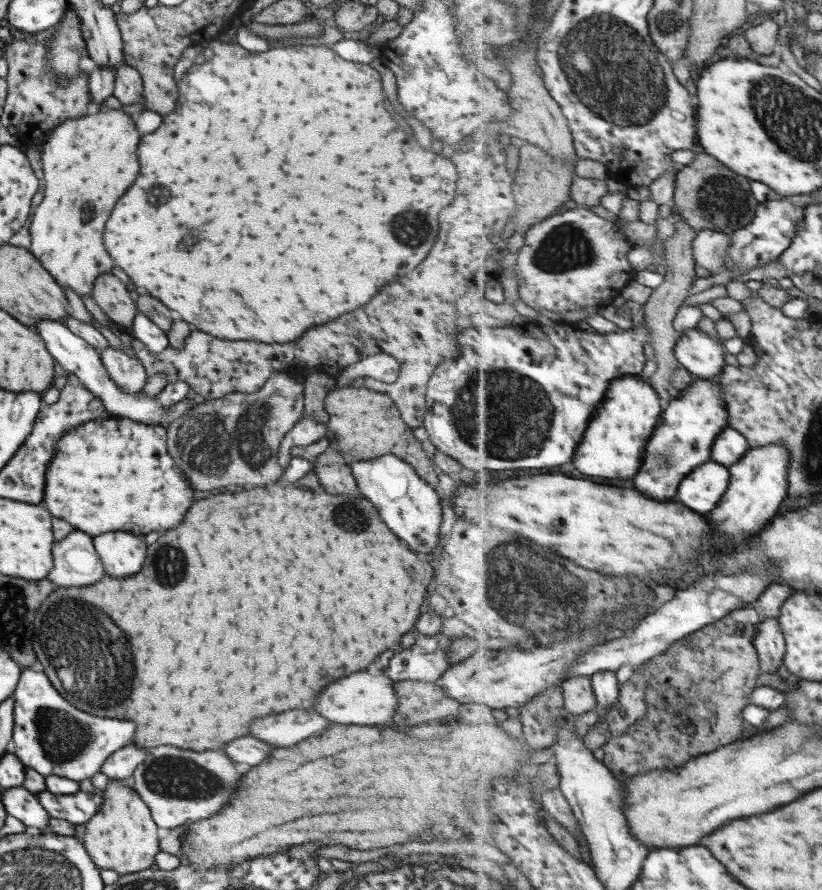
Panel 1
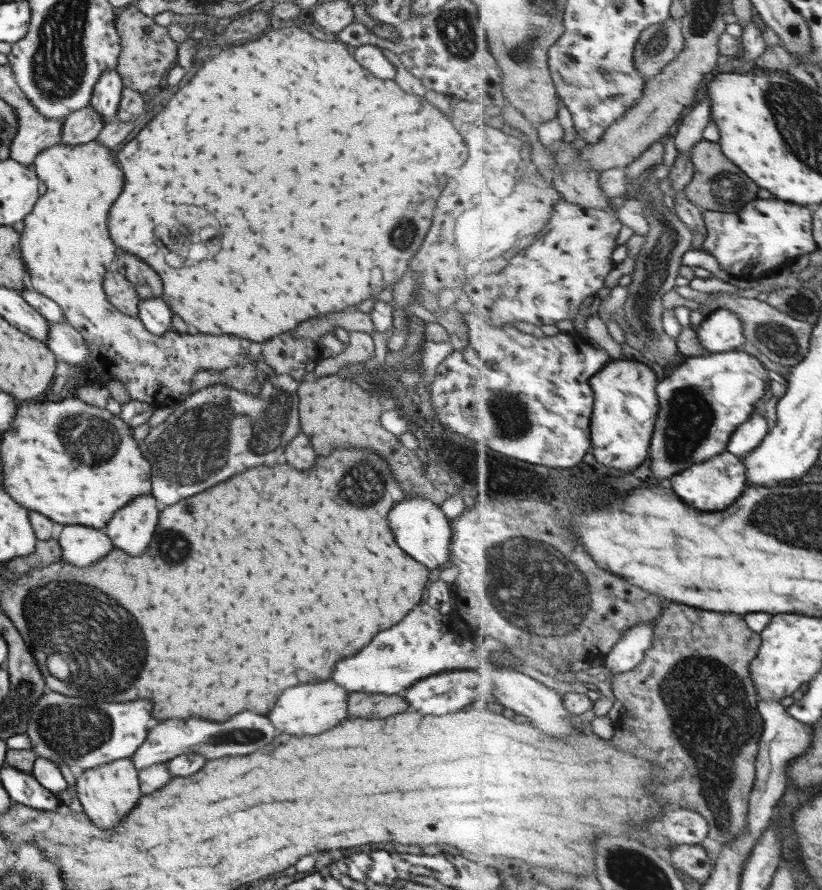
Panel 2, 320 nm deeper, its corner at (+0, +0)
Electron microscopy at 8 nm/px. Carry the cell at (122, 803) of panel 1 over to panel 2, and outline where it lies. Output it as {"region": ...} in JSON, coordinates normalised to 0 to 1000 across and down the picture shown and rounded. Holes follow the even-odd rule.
{"region":[[[145,852],[142,855],[95,867],[91,887],[100,908],[105,910],[102,915],[107,915],[109,921],[127,933],[144,926],[158,910],[162,910],[174,893],[169,882],[168,865],[158,852]]]}

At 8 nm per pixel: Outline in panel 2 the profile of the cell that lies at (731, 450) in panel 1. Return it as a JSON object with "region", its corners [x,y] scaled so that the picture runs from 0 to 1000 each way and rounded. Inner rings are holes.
{"region":[[[918,463],[914,471],[901,476],[901,481],[893,487],[887,507],[898,512],[917,508],[932,494],[938,482],[932,466]]]}

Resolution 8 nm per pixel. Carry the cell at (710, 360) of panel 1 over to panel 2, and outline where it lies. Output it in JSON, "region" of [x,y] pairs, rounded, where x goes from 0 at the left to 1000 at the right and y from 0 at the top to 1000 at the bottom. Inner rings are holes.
{"region":[[[876,346],[860,354],[849,371],[863,398],[895,394],[912,384],[906,374],[904,357],[891,347]]]}

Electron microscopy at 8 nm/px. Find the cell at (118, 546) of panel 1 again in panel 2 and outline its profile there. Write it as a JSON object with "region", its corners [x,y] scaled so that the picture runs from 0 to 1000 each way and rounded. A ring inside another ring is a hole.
{"region":[[[180,554],[170,560],[163,560],[163,564],[153,566],[153,571],[144,573],[144,578],[136,580],[127,598],[134,603],[140,616],[168,625],[185,609],[190,589],[192,589],[192,571],[187,558]]]}

